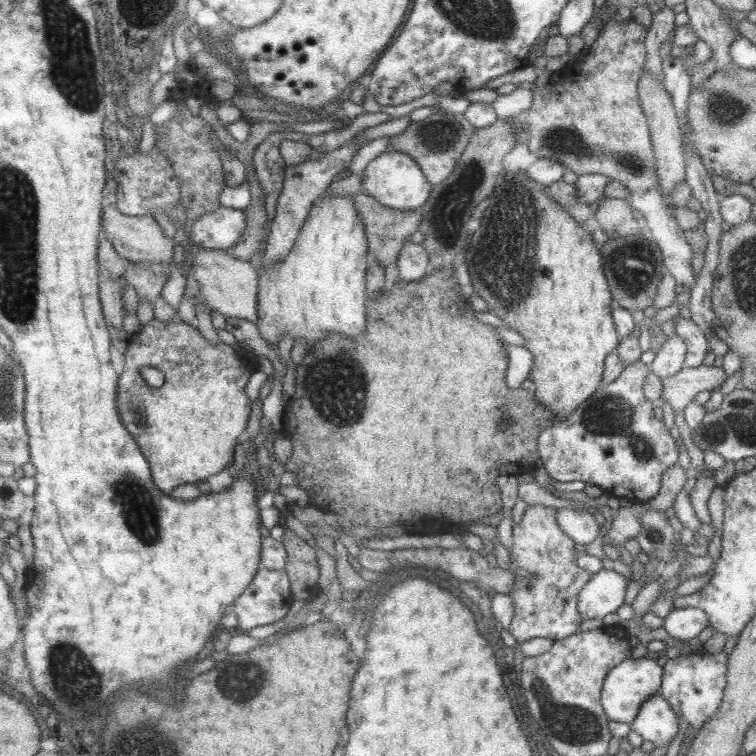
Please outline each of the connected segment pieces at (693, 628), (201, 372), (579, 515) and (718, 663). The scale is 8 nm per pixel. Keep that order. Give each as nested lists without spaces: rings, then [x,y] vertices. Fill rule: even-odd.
[[[673,608],[662,627],[675,640],[693,640],[708,624],[707,615],[698,608]]]
[[[154,318],[151,322],[148,322],[143,326],[139,333],[132,336],[126,354],[126,367],[124,373],[120,375],[118,389],[119,410],[123,422],[126,424],[129,432],[134,434],[134,437],[138,440],[139,446],[143,449],[143,452],[146,453],[147,458],[150,460],[154,481],[167,495],[171,494],[171,492],[173,492],[177,486],[181,486],[181,484],[206,482],[205,480],[207,480],[209,476],[219,474],[221,470],[225,470],[225,468],[231,464],[233,454],[235,454],[235,448],[237,448],[237,444],[239,444],[243,439],[246,432],[245,428],[247,428],[249,418],[251,418],[251,405],[253,405],[253,402],[251,402],[251,398],[245,394],[245,386],[247,386],[247,382],[249,382],[251,374],[253,374],[255,370],[259,370],[259,365],[256,367],[256,364],[254,364],[255,358],[252,359],[249,355],[239,353],[239,351],[235,350],[233,346],[229,346],[229,344],[224,344],[222,342],[218,345],[211,344],[211,342],[205,340],[205,338],[199,334],[199,330],[197,330],[197,328],[189,325],[189,323],[179,320],[165,323]],[[147,365],[157,367],[166,374],[166,381],[163,387],[155,389],[149,386],[147,381],[140,375],[140,368]]]
[[[560,508],[555,513],[561,531],[574,543],[587,546],[601,534],[603,530],[597,525],[592,514],[585,509]]]
[[[720,651],[714,654],[708,654],[706,652],[694,653],[690,656],[681,656],[677,658],[667,659],[663,664],[663,674],[660,682],[660,695],[667,700],[671,705],[671,708],[676,712],[677,715],[681,714],[683,720],[686,720],[687,727],[684,732],[684,739],[689,737],[690,733],[692,739],[695,733],[699,732],[701,725],[715,712],[715,709],[720,703],[722,692],[726,683],[726,662],[728,661],[728,655]]]

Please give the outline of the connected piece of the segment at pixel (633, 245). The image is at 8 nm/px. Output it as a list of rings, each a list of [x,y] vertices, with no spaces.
[[[649,235],[607,237],[603,245],[597,245],[601,254],[601,267],[609,293],[619,305],[630,313],[643,311],[653,304],[657,284],[663,274],[661,254]]]

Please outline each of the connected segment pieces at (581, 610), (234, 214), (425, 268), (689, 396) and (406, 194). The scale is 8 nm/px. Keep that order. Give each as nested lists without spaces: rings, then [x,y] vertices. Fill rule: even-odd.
[[[610,567],[593,573],[579,592],[576,606],[580,620],[603,618],[610,612],[615,612],[623,604],[626,578],[617,574]]]
[[[222,206],[215,212],[210,212],[194,222],[194,226],[188,228],[188,236],[194,247],[201,245],[207,249],[220,249],[228,251],[235,247],[242,239],[243,233],[247,230],[248,218],[245,209],[237,209]]]
[[[409,240],[400,248],[395,264],[399,271],[398,279],[403,283],[419,281],[433,270],[423,246]]]
[[[705,366],[681,367],[676,373],[662,380],[659,404],[664,403],[674,411],[674,424],[687,446],[687,452],[699,452],[691,444],[690,428],[686,425],[683,410],[696,397],[703,397],[723,385],[728,375],[721,367]],[[691,448],[691,450],[689,450]]]
[[[385,150],[366,164],[360,176],[360,186],[364,188],[366,195],[372,196],[383,206],[393,210],[414,210],[425,202],[432,184],[427,182],[421,169],[409,155],[396,150]]]

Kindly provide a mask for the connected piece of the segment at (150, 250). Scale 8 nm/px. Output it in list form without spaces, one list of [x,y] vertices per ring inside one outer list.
[[[105,204],[103,209],[104,232],[115,246],[115,251],[127,261],[133,262],[159,262],[164,267],[173,263],[177,243],[169,239],[152,216],[127,216],[115,204]]]

